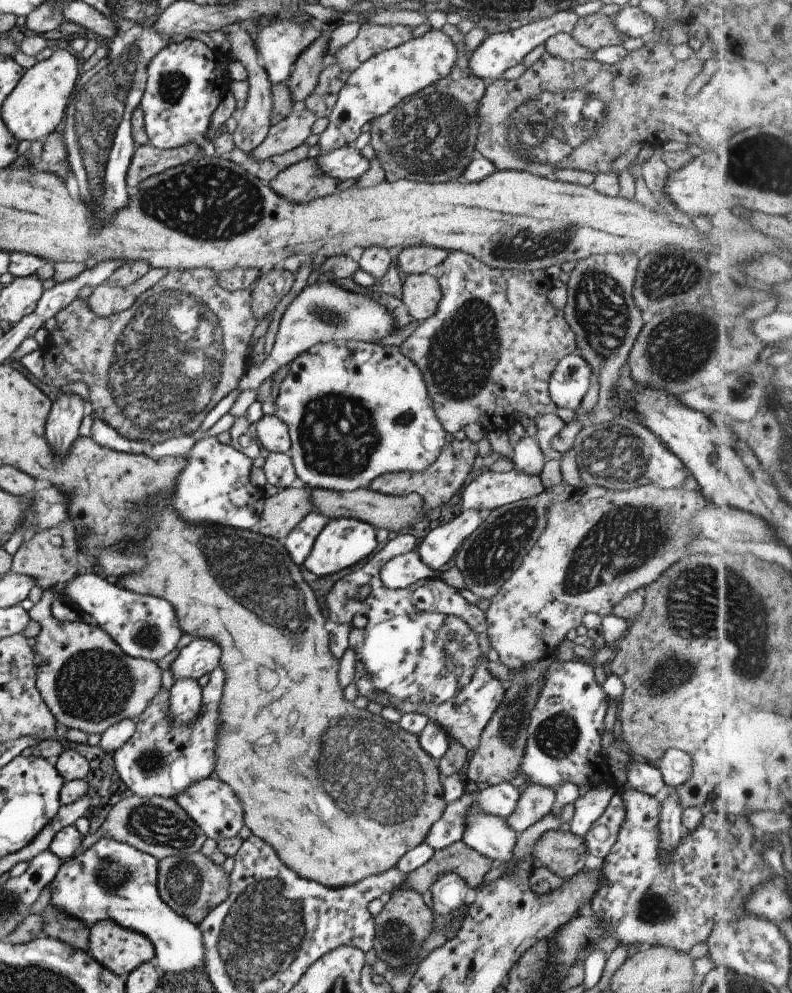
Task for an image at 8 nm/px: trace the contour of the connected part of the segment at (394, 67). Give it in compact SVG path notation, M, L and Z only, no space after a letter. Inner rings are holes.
M430 29L423 36L407 40L404 44L385 50L376 56L370 57L366 62L358 65L358 68L352 72L349 79L343 84L335 102L334 108L329 116L329 123L326 129L319 135L318 148L319 155L325 155L333 150L342 147L353 146L354 140L362 134L362 126L366 122L372 122L384 116L389 110L396 107L406 97L414 96L417 92L424 90L431 84L438 82L440 79L446 78L458 58L458 49L453 40L442 30Z

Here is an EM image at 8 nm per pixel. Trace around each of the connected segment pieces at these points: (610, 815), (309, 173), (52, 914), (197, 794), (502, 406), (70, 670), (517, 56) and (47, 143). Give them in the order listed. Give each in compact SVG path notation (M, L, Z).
M616 793L604 814L590 826L590 830L583 836L589 854L596 858L605 858L612 850L626 816L626 809L621 794Z
M306 158L286 167L268 184L276 194L295 203L305 203L336 192L339 180L321 171L317 160Z
M48 905L41 915L45 918L43 932L77 949L88 952L89 930L82 921L69 917L55 906Z
M216 776L197 780L196 783L192 783L184 792L177 794L174 800L203 830L207 838L212 838L212 840L217 842L234 838L242 830L242 826L245 825L243 821L243 808L236 793L228 784L222 782Z
M448 251L446 258L432 269L442 289L442 298L435 313L426 320L419 323L416 330L406 338L399 346L402 354L411 360L421 371L426 383L427 391L433 400L436 416L446 432L458 432L458 430L469 429L470 424L481 423L483 428L490 432L491 430L508 430L521 418L534 419L539 414L546 414L546 406L554 406L550 398L549 380L556 364L570 353L578 352L575 332L570 328L564 314L559 313L556 307L550 303L548 294L552 290L552 279L544 271L518 271L506 269L493 269L474 256L462 251Z
M46 589L40 601L29 611L29 617L38 626L34 668L42 700L57 722L69 729L78 728L87 734L102 734L107 728L123 720L137 721L151 700L162 690L163 670L158 667L157 662L128 656L98 625L92 626L81 618L74 622L58 620L50 610L51 602L57 595L53 589Z
M572 10L560 11L553 14L552 17L530 21L514 30L510 29L506 32L488 35L473 52L469 61L469 69L486 82L492 78L492 80L500 79L505 70L522 63L526 54L532 52L539 44L544 44L551 36L558 33L568 33L570 35L577 25L578 19L579 16Z
M61 128L50 133L43 140L41 157L33 164L35 169L56 173L64 182L67 180L69 163L67 162L67 148L63 141Z

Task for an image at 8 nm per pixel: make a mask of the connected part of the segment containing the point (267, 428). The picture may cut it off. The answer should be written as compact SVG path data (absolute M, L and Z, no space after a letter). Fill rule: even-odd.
M275 414L264 415L256 424L258 442L271 453L288 453L291 438L286 424Z

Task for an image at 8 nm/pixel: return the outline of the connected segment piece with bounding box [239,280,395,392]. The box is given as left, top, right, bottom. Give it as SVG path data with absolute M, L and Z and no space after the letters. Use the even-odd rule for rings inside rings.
M333 281L306 285L282 314L272 351L260 366L249 365L239 382L243 390L258 390L269 376L290 364L298 355L318 343L364 341L376 343L395 330L395 316L367 293L356 293Z

